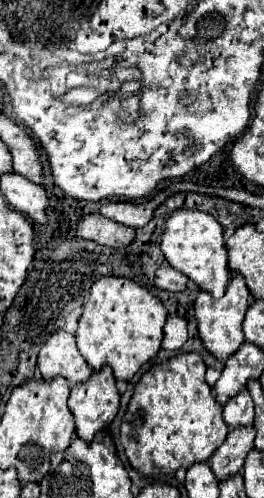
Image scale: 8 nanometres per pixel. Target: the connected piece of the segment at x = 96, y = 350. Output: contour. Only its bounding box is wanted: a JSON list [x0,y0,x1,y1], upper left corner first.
[76,276,166,382]

